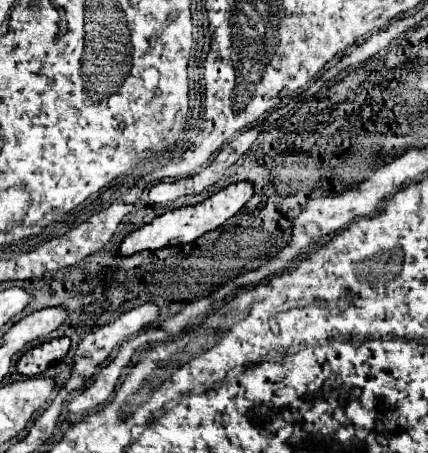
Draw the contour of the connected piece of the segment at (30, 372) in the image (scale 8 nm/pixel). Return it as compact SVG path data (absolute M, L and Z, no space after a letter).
M58 337L50 339L46 343L40 343L32 349L28 349L16 363L16 371L26 377L40 375L48 367L56 365L70 349L70 339L68 337Z

